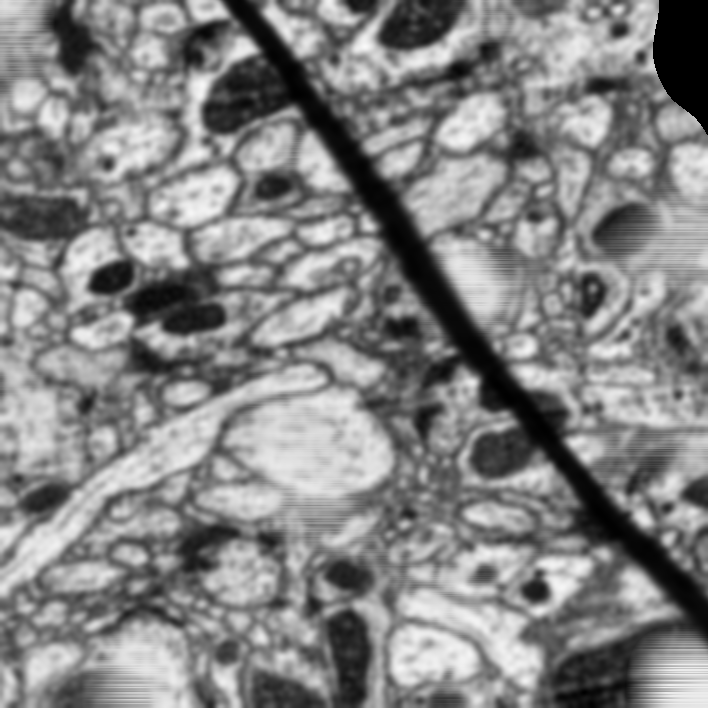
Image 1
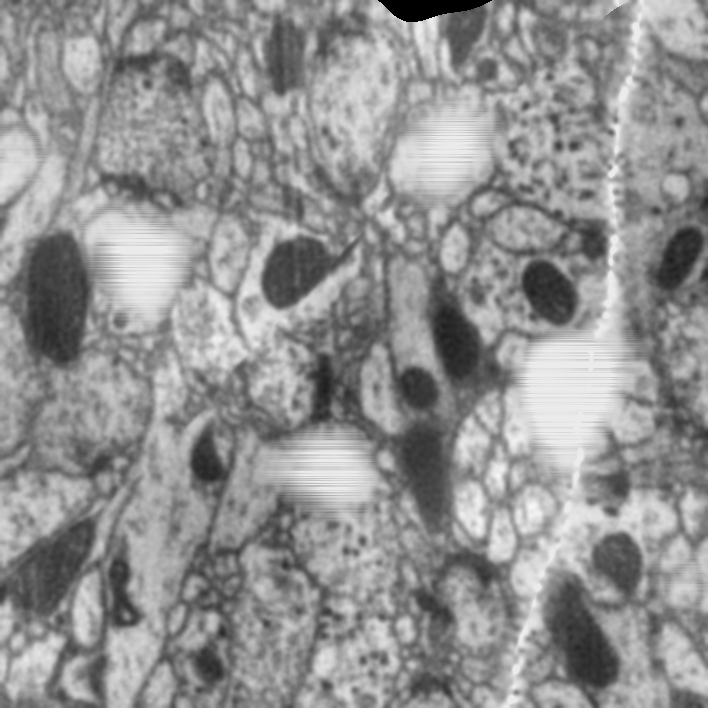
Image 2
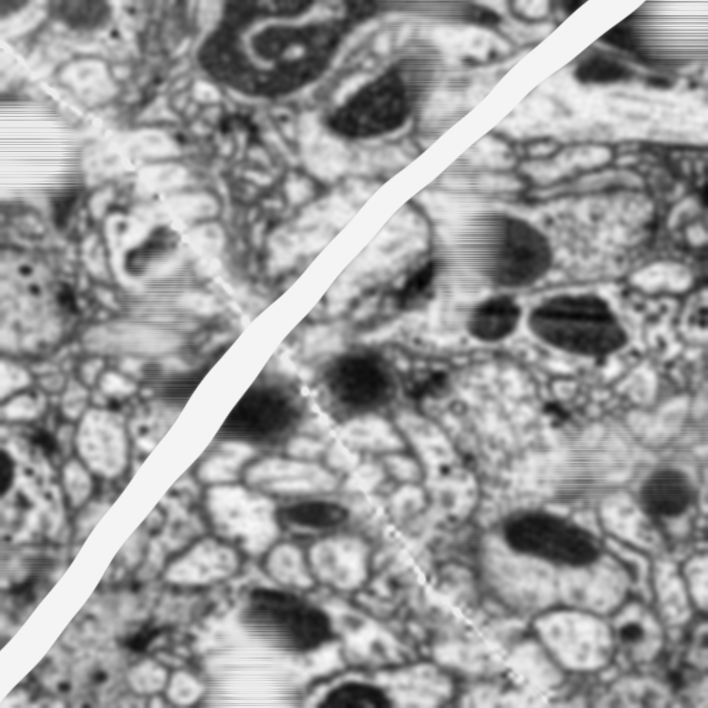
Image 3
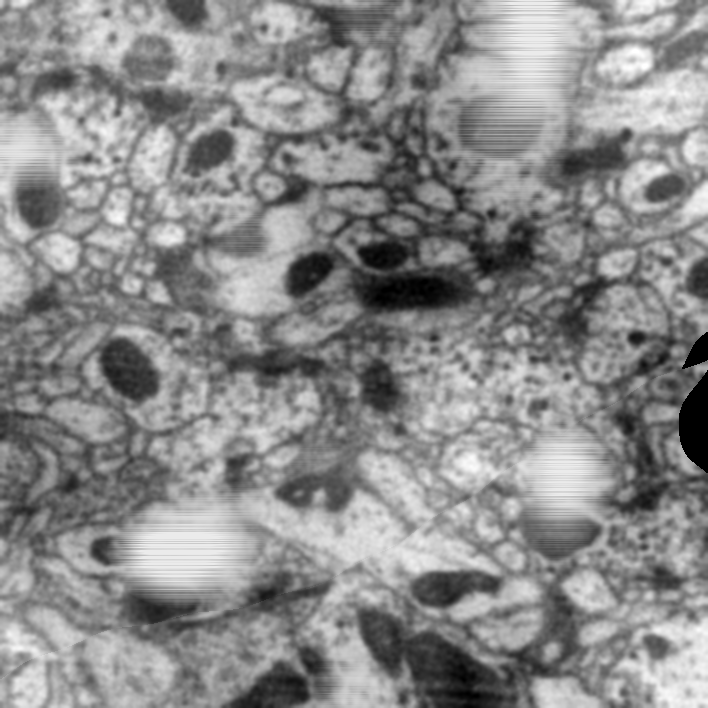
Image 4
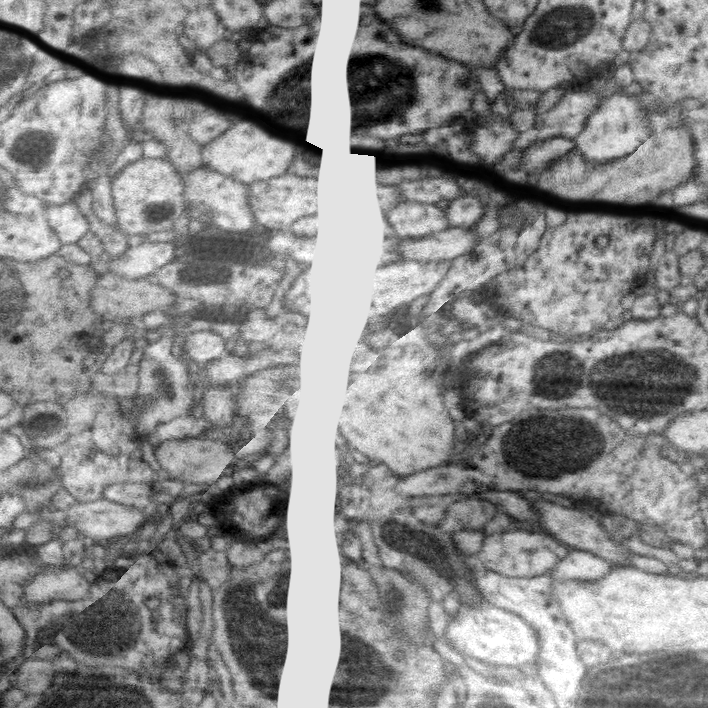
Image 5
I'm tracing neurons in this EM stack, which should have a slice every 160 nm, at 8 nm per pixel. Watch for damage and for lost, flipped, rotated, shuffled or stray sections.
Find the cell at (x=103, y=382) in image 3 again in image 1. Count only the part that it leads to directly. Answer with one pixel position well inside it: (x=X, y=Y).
(x=115, y=327)

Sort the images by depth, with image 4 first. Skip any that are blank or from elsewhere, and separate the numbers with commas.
4, 2, 3, 5, 1

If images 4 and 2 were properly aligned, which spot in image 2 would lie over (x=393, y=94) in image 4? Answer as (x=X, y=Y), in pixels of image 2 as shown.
(x=634, y=454)

